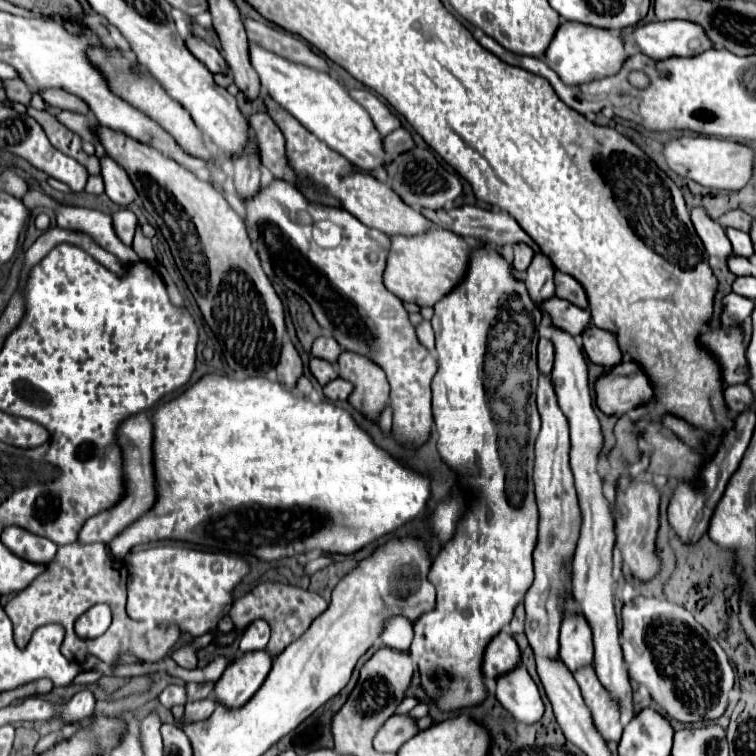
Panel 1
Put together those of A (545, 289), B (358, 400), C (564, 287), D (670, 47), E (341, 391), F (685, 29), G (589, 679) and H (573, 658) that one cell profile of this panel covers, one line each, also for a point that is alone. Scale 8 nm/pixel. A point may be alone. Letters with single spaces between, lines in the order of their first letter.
A
B
C
D F
E
G
H

